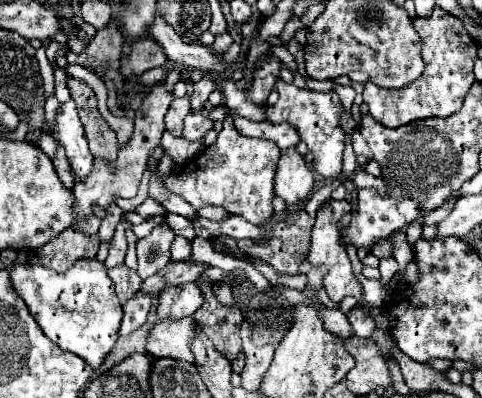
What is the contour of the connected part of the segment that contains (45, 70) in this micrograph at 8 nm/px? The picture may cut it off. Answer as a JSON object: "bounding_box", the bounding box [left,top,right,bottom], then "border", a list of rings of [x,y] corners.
{"bounding_box":[36,45,55,101],"border":[[[42,45],[38,51],[36,51],[36,59],[40,63],[40,75],[42,77],[44,86],[44,101],[55,93],[54,86],[54,69],[50,65],[50,61],[46,59],[46,45]]]}

